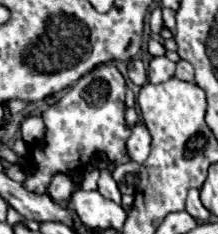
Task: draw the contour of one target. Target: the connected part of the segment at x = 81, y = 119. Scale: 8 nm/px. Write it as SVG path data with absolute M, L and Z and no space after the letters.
M103 64L103 66L95 68L95 70L91 70L89 74L85 74L83 78L79 78L75 82L75 86L71 86L69 92L59 102L49 106L41 114L41 118L45 122L45 128L47 128L45 136L41 140L37 140L35 144L31 144L27 148L27 154L25 154L29 176L25 178L23 186L27 190L35 192L35 194L45 194L47 186L51 182L51 176L55 176L57 172L63 172L63 174L81 172L91 162L91 158L95 158L101 152L105 152L109 162L113 162L115 166L129 162L131 158L127 154L125 142L131 136L131 128L125 124L125 88L127 86L125 86L125 80L123 80L121 72L111 64Z

